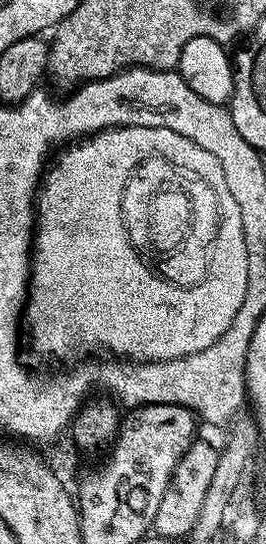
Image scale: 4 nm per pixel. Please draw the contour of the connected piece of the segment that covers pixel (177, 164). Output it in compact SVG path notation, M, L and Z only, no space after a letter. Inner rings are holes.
M110 127L90 135L84 141L66 146L57 164L44 172L43 186L35 199L35 238L31 243L31 278L27 284L27 302L23 307L23 323L29 326L29 339L37 355L53 359L77 359L92 351L110 351L110 356L125 361L143 363L174 362L191 353L215 345L227 325L235 321L239 305L247 293L247 241L243 237L243 217L239 217L239 205L227 189L227 177L223 177L223 165L199 149L195 141L175 133L171 129L154 127Z

